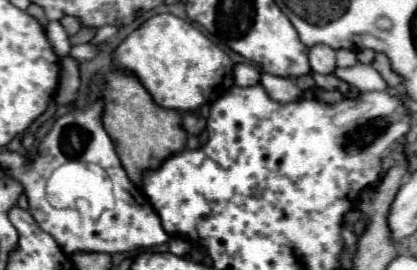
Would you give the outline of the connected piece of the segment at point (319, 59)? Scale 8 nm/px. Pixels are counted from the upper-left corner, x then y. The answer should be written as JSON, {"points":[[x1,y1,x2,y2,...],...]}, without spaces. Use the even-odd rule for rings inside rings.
{"points":[[324,44,312,46,308,50,308,58,310,58,310,68,312,72,318,74,332,74,332,70,336,68,336,52]]}

